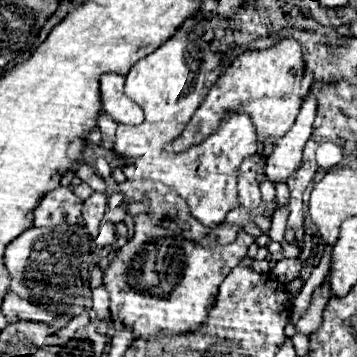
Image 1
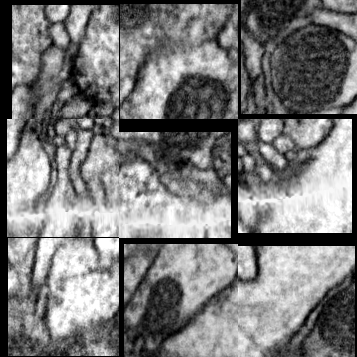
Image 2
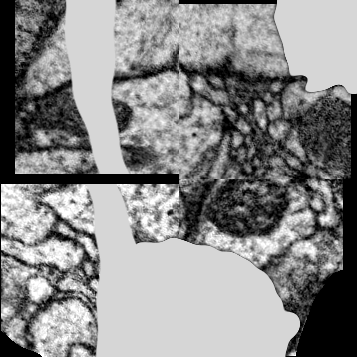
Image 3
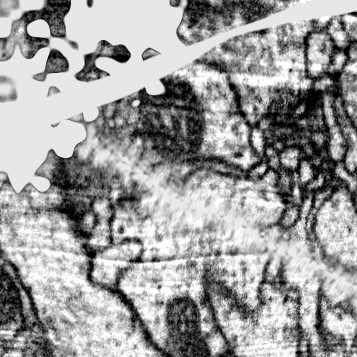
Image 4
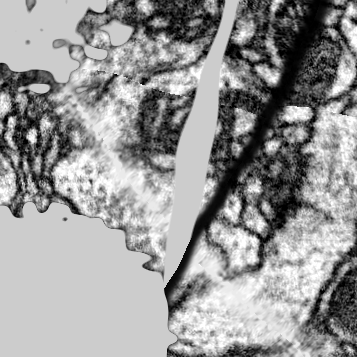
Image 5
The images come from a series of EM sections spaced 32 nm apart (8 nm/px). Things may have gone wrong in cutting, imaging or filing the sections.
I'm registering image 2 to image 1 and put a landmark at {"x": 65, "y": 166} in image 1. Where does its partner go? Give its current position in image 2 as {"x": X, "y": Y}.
{"x": 299, "y": 171}

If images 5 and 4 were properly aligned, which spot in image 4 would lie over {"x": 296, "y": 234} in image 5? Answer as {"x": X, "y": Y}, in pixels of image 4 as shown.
{"x": 56, "y": 242}

